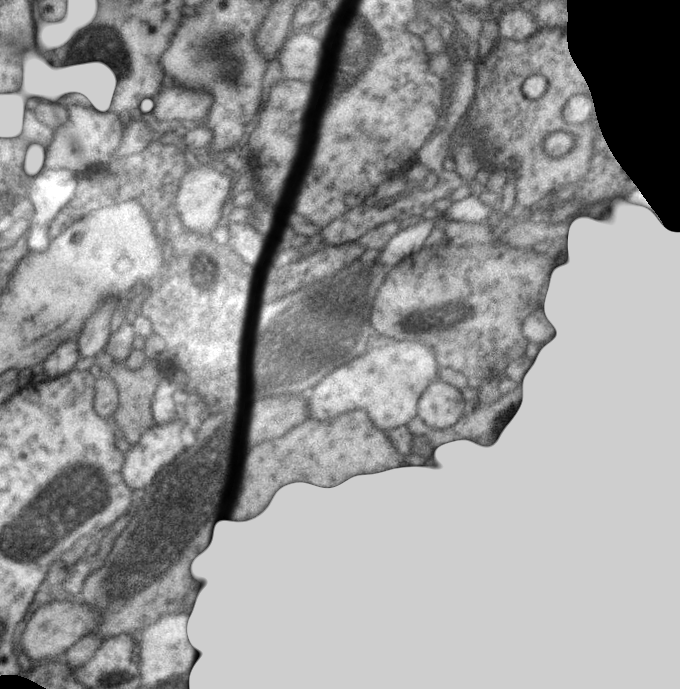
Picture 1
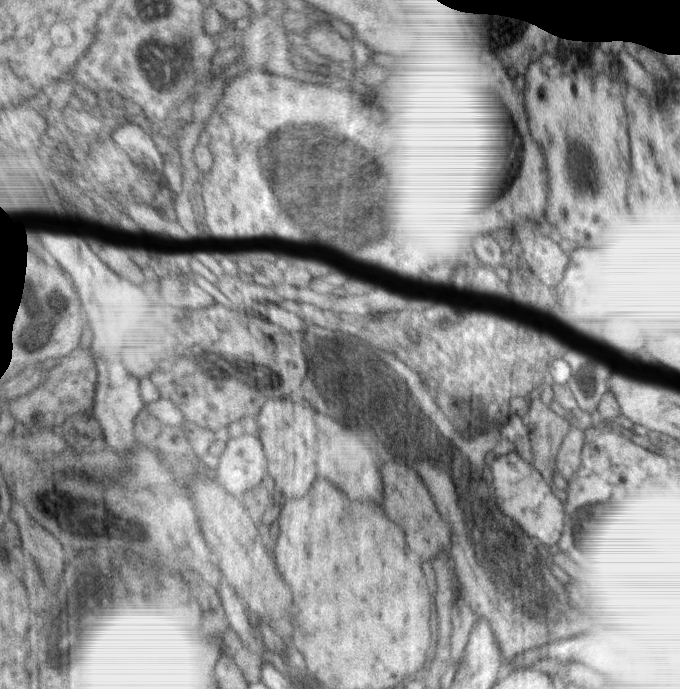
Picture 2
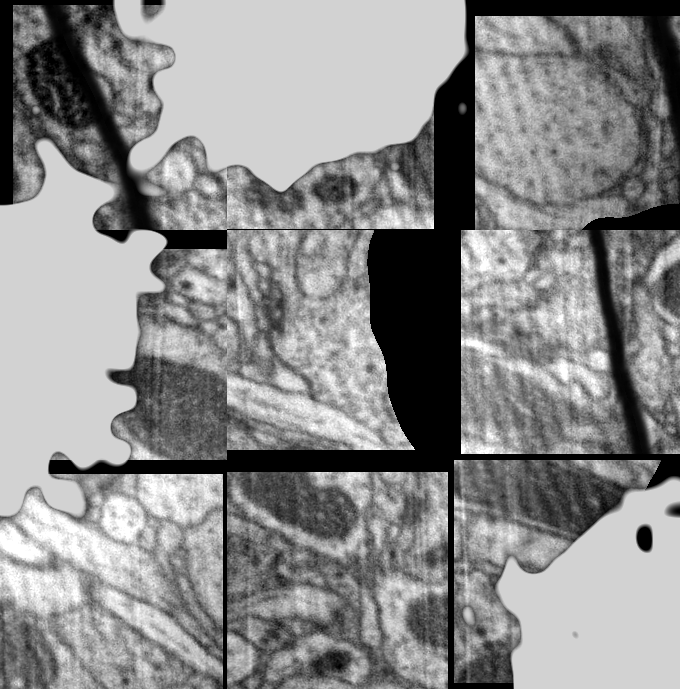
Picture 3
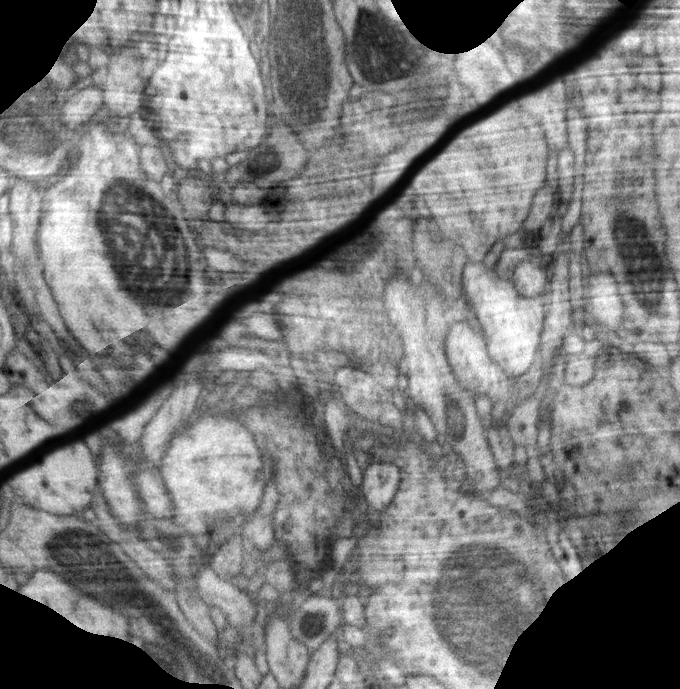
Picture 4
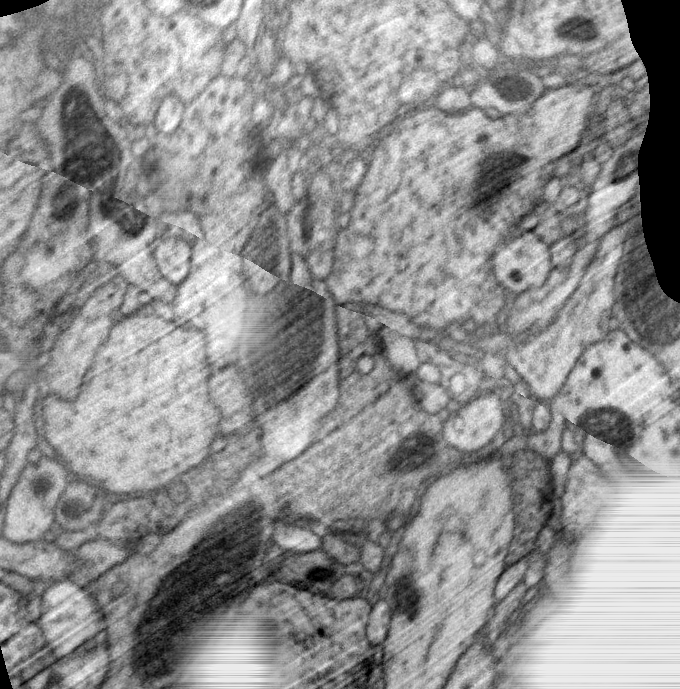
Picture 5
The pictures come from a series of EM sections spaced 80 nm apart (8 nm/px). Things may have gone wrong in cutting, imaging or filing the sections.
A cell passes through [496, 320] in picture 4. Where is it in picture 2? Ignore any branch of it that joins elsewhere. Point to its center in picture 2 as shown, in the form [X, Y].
[300, 444]

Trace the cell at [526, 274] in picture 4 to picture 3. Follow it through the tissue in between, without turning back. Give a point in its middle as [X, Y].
[124, 518]

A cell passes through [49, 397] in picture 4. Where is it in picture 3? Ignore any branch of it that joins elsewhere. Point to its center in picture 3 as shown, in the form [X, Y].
[165, 172]

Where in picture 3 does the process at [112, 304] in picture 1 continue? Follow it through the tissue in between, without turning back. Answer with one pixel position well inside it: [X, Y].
[677, 279]

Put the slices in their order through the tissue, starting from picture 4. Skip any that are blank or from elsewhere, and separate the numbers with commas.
4, 5, 1, 2, 3

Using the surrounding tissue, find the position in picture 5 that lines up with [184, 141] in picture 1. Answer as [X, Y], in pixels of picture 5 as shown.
[540, 420]

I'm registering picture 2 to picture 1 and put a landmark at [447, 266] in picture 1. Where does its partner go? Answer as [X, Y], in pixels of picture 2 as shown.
[228, 322]

